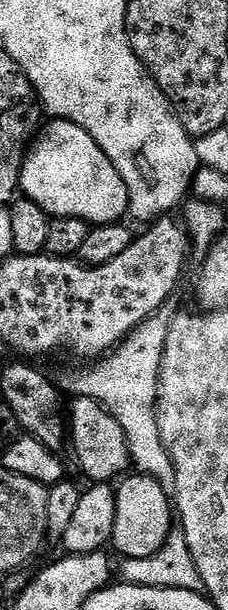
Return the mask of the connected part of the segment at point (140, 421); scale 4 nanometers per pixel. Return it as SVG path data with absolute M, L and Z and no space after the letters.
M166 306L161 309L158 315L152 316L151 319L145 320L142 322L138 328L128 336L126 340L122 340L112 352L100 357L96 362L90 363L89 368L86 372L81 372L78 376L73 376L69 380L69 388L74 393L74 397L80 398L86 396L92 400L97 400L105 407L109 413L115 418L115 422L119 422L119 426L123 426L123 434L127 438L127 446L129 447L129 458L132 464L132 467L136 469L138 473L144 474L146 476L154 476L159 483L161 483L166 490L176 489L177 483L175 482L175 466L171 462L171 458L165 452L165 447L163 446L163 438L159 434L159 422L157 421L157 387L159 386L159 374L161 373L161 362L163 360L163 350L165 349L165 343L167 342L167 334L169 333L169 321L173 319L175 312L172 307Z

